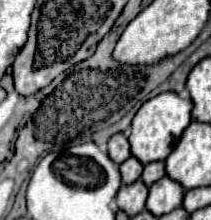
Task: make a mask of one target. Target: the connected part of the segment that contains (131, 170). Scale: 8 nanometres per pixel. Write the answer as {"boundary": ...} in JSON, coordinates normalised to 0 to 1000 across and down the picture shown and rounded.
{"boundary":[[[611,714],[592,741],[564,750],[564,768],[573,768],[583,832],[640,832],[668,805],[668,786],[678,786],[678,750],[640,714]]]}

